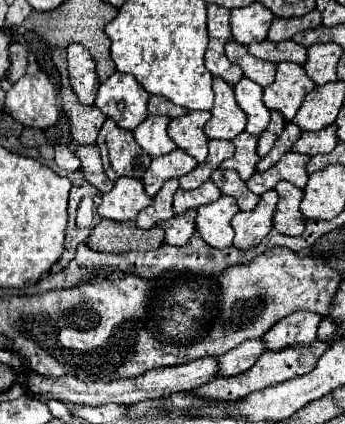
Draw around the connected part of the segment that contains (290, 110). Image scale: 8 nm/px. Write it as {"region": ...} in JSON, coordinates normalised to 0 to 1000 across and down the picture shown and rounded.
{"region":[[[820,144],[803,153],[797,196],[768,205],[768,215],[762,215],[762,243],[774,257],[809,262],[820,271],[820,281],[838,290],[855,276],[855,267],[867,262],[878,229],[907,205],[913,205],[913,196],[884,172],[878,153]]]}

